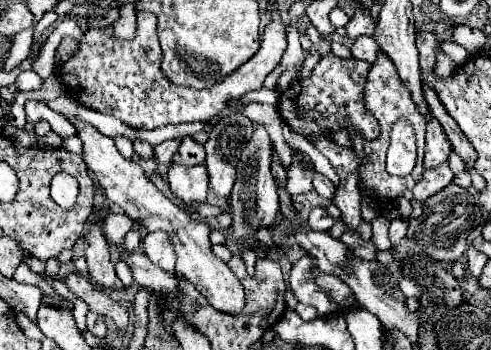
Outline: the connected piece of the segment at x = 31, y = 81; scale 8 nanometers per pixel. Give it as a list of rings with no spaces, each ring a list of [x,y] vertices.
[[[33,70],[22,71],[16,78],[16,82],[24,82],[24,91],[37,90],[41,87],[43,80]]]

